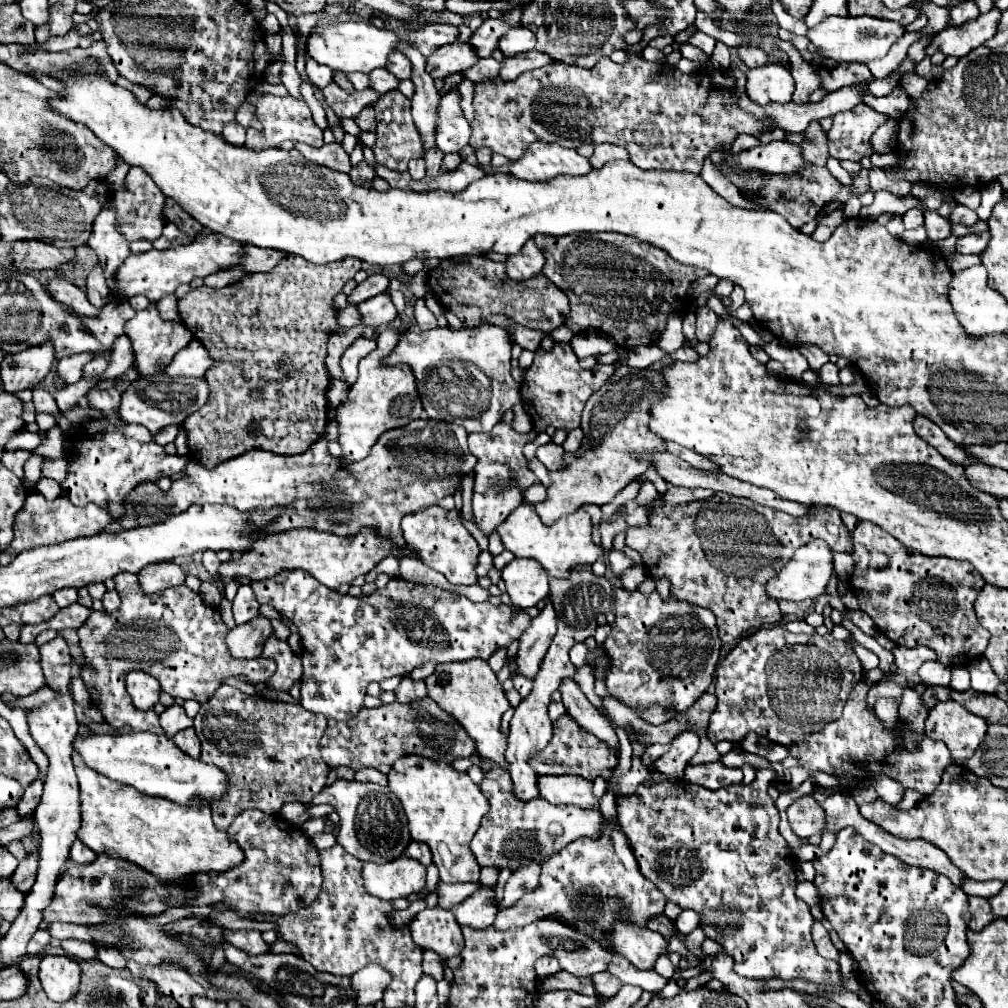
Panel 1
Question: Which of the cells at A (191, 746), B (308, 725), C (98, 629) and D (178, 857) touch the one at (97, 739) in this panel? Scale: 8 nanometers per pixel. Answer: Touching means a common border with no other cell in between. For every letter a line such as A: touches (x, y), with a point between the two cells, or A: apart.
A: touches (183, 750)
B: touches (222, 773)
C: touches (145, 730)
D: touches (135, 787)

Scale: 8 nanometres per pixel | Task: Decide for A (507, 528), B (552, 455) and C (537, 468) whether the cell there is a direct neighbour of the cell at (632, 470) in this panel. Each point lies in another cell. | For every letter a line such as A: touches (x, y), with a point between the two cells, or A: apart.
A: touches (556, 520)
B: touches (562, 464)
C: touches (549, 480)

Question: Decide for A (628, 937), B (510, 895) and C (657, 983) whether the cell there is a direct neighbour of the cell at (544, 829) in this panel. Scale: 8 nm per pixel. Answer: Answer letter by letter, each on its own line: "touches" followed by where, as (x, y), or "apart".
A: apart
B: touches (527, 863)
C: touches (574, 840)

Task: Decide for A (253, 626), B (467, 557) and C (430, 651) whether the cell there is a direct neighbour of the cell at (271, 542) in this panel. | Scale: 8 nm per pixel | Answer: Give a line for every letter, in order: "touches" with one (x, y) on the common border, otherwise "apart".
A: apart
B: touches (414, 547)
C: touches (301, 570)

